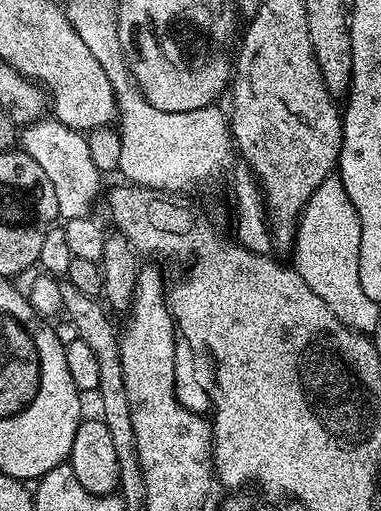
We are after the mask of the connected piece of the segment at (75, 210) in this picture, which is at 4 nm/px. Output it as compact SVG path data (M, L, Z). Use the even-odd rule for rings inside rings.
M41 118L35 124L29 124L22 132L22 150L38 162L42 174L50 178L54 186L54 198L58 198L59 219L82 218L93 210L92 202L100 192L102 173L90 158L88 137L83 132L76 132L55 118Z

